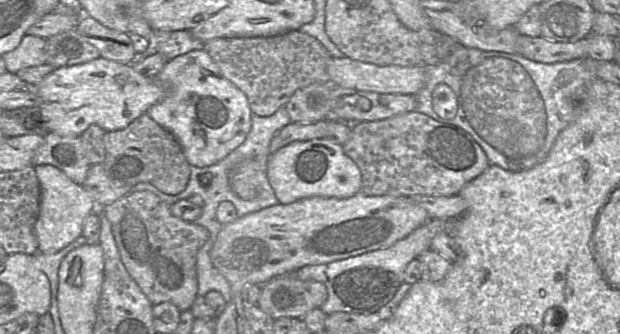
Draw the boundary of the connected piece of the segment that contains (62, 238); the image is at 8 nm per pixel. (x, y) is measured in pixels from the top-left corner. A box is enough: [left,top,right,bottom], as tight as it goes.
[34,164,98,254]

